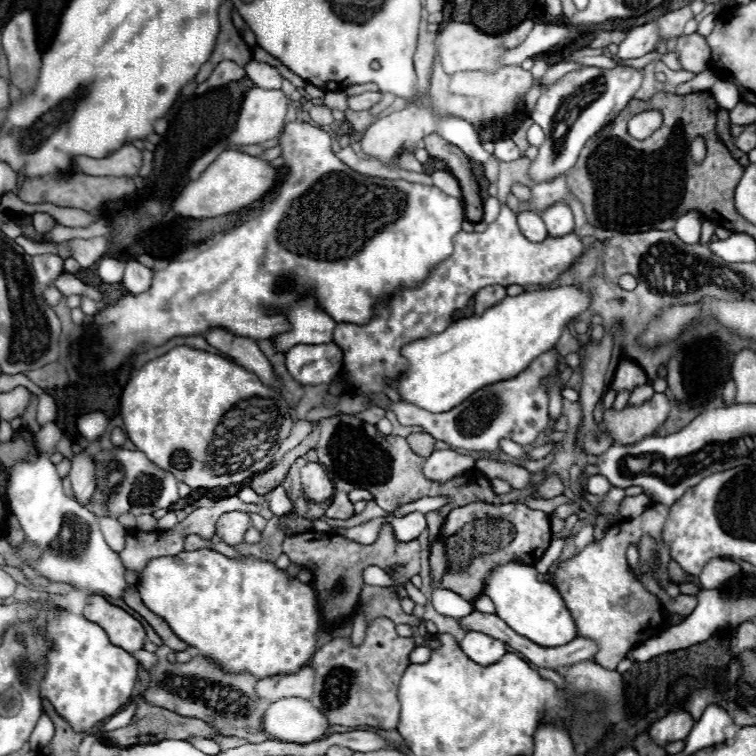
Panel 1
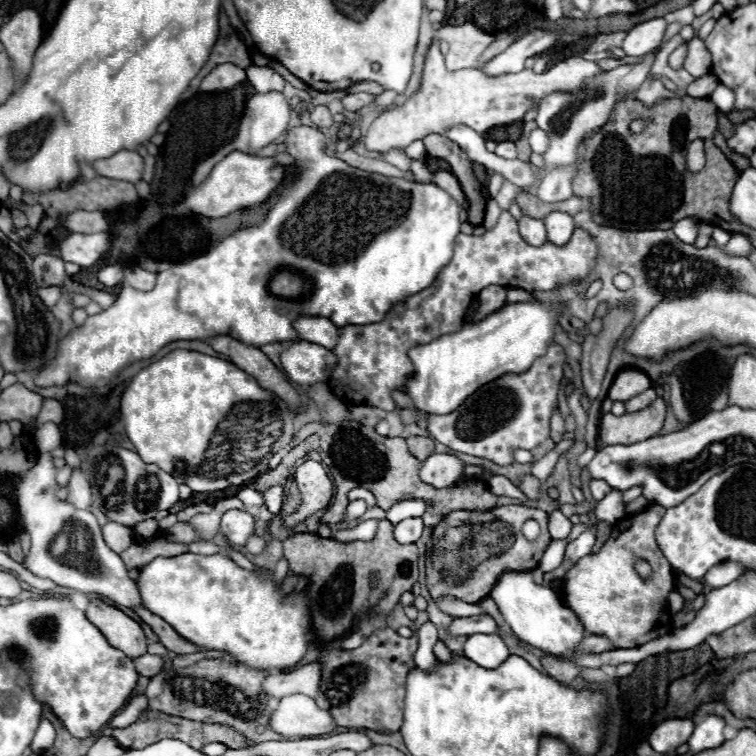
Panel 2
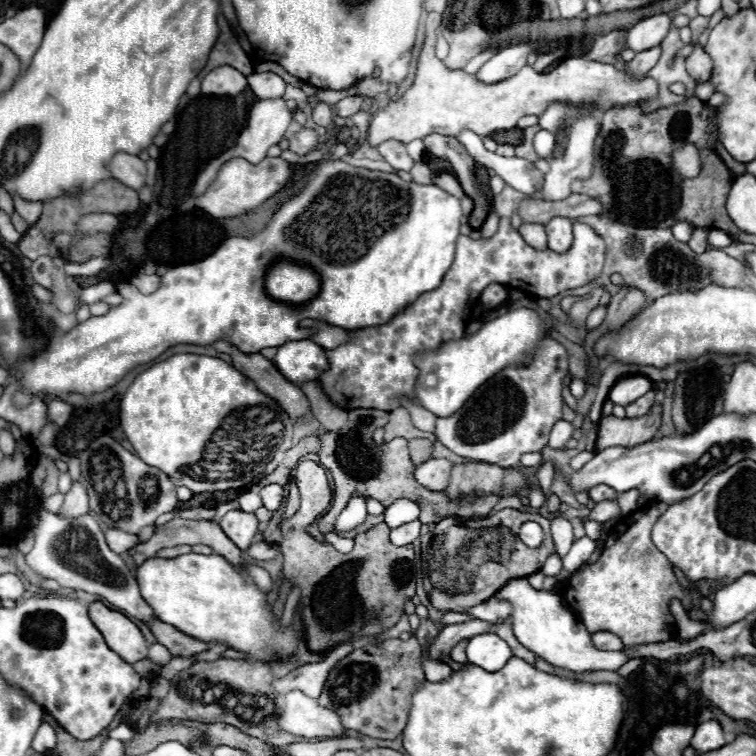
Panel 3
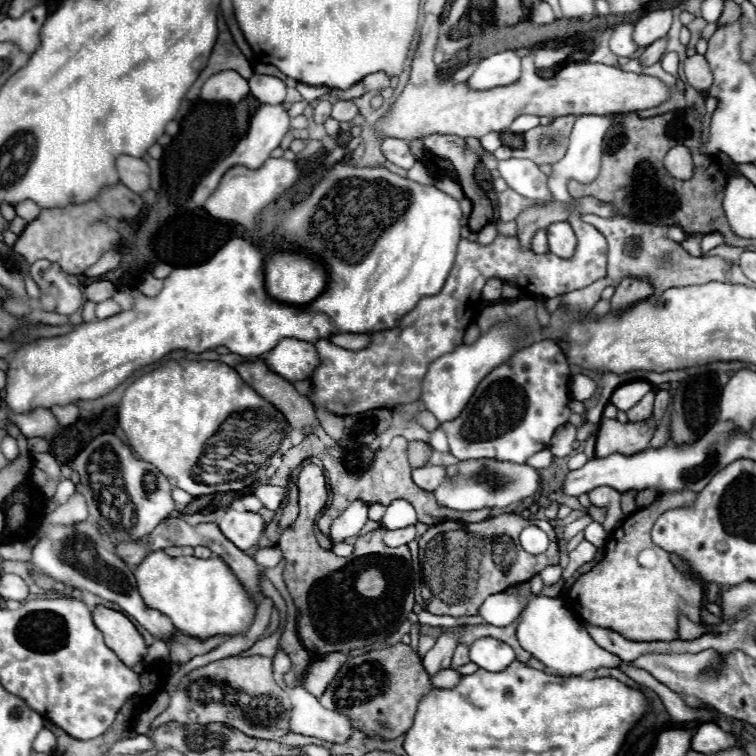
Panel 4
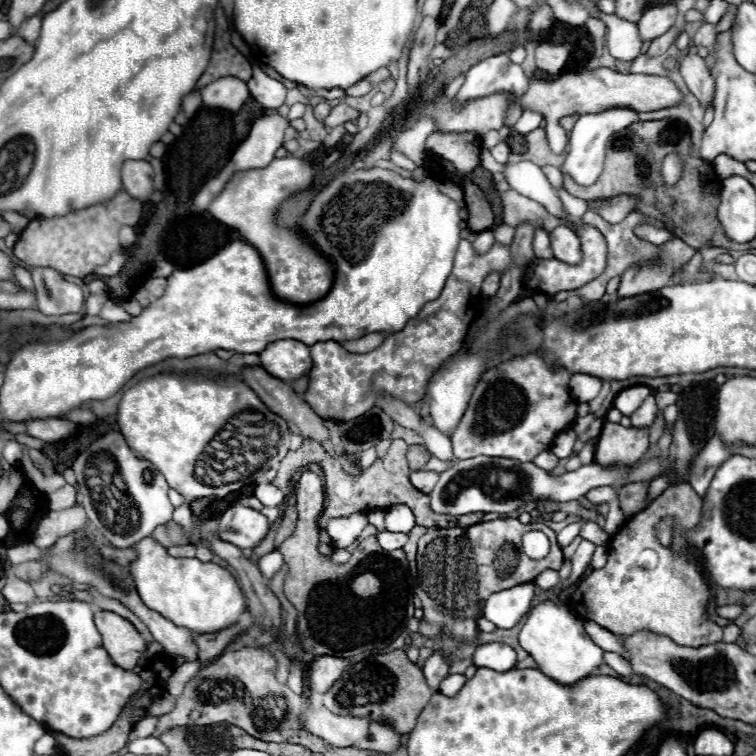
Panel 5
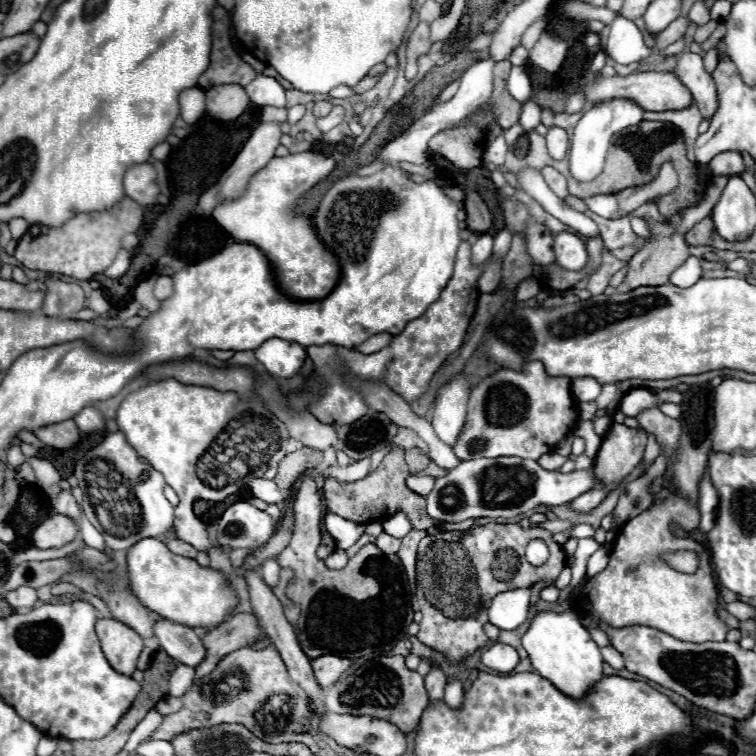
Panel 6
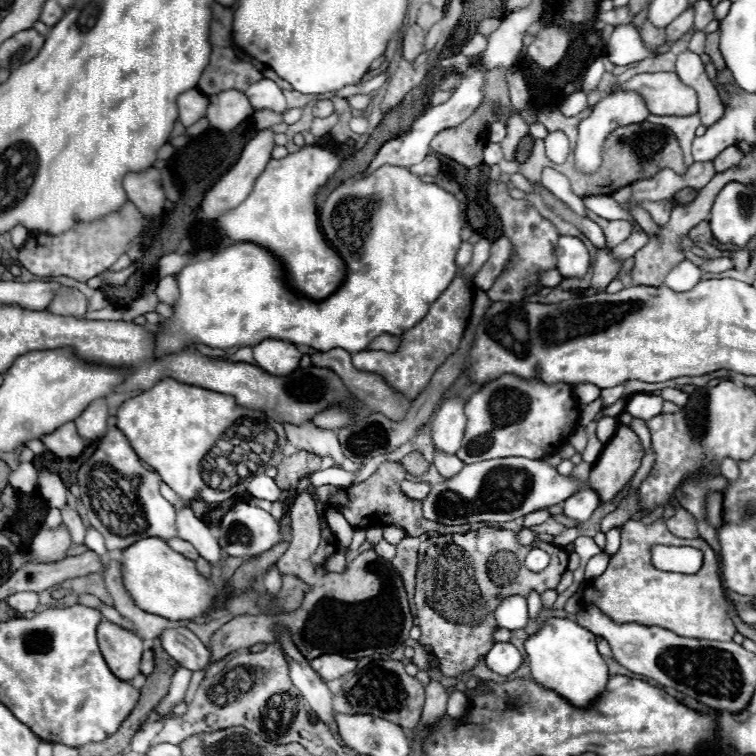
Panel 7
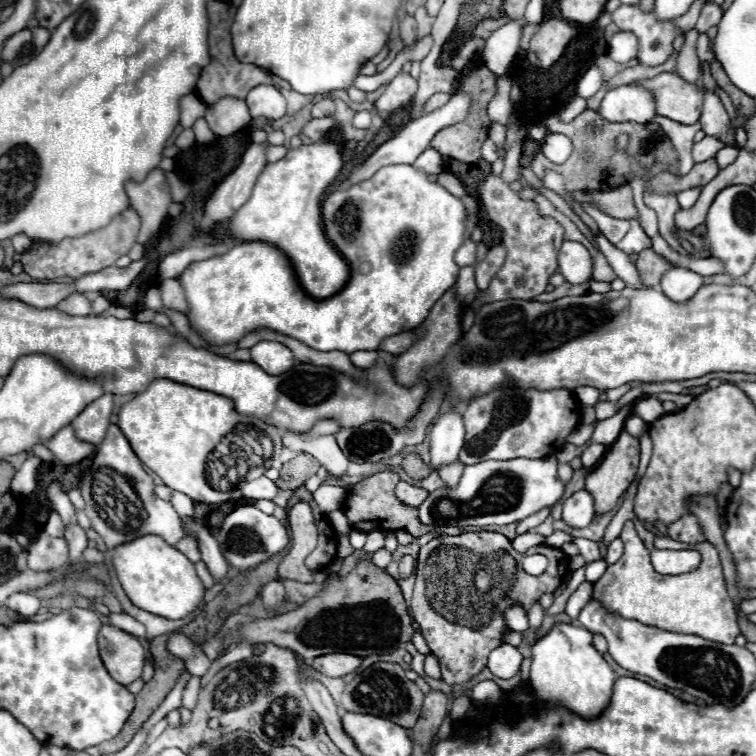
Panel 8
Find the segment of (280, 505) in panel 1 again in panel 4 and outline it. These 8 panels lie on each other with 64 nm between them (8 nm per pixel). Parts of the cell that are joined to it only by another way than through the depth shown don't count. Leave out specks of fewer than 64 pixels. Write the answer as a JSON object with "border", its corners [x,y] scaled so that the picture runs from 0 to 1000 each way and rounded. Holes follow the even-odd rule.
{"border":[[[344,640],[336,653],[347,661],[349,672],[368,675],[370,667],[373,667],[373,661],[376,661],[376,656],[378,656],[378,646],[373,646],[373,643],[357,643],[357,640]]]}

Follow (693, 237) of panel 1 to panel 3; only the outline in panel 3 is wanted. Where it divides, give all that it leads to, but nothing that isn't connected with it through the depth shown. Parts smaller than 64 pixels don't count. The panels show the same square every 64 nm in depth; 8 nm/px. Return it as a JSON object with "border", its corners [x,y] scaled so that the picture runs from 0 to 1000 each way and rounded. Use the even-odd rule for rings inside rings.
{"border":[[[897,294],[897,296],[889,299],[889,307],[892,307],[892,315],[897,315],[899,320],[910,320],[915,315],[918,299],[910,296],[910,294]]]}

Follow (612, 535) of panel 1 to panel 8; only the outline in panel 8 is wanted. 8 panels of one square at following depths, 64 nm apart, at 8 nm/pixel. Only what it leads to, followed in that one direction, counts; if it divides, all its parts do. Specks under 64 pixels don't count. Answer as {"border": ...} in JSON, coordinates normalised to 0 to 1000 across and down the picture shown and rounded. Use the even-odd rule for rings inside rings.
{"border":[[[831,688],[820,706],[825,717],[825,733],[820,741],[804,749],[799,762],[786,770],[783,794],[791,794],[804,810],[817,812],[828,820],[844,820],[847,825],[870,828],[876,833],[897,839],[918,839],[942,849],[971,852],[971,844],[979,839],[974,799],[960,783],[960,770],[955,762],[955,749],[950,730],[939,717],[929,720],[905,720],[894,717],[884,706],[868,706],[868,725],[892,725],[892,728],[923,728],[929,743],[918,757],[910,759],[870,759],[860,746],[860,733],[847,714],[839,690]]]}

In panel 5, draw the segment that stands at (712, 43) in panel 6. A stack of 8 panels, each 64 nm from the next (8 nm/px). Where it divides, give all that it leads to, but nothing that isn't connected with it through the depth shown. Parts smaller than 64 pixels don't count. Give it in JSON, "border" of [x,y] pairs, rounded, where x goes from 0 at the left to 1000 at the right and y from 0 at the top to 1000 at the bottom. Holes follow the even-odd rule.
{"border":[[[966,5],[963,8],[963,16],[955,21],[955,26],[947,32],[947,42],[960,42],[968,32],[971,32],[971,24],[974,24],[974,8],[971,5]]]}

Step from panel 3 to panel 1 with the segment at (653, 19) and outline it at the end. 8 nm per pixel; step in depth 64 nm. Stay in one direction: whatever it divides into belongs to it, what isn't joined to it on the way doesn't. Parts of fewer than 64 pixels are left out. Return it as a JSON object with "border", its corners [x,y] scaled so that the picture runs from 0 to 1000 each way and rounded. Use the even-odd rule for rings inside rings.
{"border":[[[865,29],[852,32],[852,34],[841,34],[831,42],[828,53],[817,61],[817,69],[812,77],[815,79],[847,77],[847,74],[862,69],[870,53],[873,53],[873,48],[870,48],[870,37]]]}

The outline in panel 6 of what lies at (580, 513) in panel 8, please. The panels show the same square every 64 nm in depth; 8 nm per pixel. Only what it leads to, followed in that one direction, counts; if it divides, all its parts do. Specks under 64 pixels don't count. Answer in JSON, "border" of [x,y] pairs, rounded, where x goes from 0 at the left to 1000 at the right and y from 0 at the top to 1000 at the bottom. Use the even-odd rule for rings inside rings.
{"border":[[[786,646],[786,648],[778,648],[775,653],[759,659],[759,664],[754,664],[754,667],[765,677],[778,677],[778,675],[788,672],[802,656],[804,656],[804,646]]]}

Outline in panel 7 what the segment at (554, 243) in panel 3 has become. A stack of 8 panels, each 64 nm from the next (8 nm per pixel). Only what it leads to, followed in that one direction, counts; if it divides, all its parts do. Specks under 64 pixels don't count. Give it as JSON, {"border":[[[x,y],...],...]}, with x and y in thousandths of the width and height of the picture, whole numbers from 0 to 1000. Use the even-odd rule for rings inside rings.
{"border":[[[741,312],[735,325],[738,357],[746,368],[770,368],[780,354],[780,336],[762,312]]]}

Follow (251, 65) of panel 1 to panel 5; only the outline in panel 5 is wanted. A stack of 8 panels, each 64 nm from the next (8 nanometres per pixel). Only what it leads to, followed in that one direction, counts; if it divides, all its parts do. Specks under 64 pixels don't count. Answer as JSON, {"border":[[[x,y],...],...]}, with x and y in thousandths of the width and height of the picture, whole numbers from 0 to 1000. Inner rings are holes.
{"border":[[[336,87],[336,101],[328,106],[331,124],[349,143],[370,143],[378,132],[378,114],[357,101],[352,101],[341,87]]]}

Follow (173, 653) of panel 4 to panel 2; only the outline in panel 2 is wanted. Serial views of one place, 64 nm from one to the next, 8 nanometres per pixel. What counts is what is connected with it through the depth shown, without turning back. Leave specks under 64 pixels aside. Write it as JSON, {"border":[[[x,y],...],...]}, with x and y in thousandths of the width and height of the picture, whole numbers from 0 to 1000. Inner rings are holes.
{"border":[[[180,802],[177,810],[206,836],[206,841],[212,844],[212,849],[214,849],[225,862],[230,862],[230,865],[251,865],[251,862],[267,860],[267,857],[257,854],[254,849],[246,849],[241,841],[235,841],[233,833],[230,833],[222,823],[217,823],[212,815],[201,812],[201,810],[193,807],[190,802]]]}

